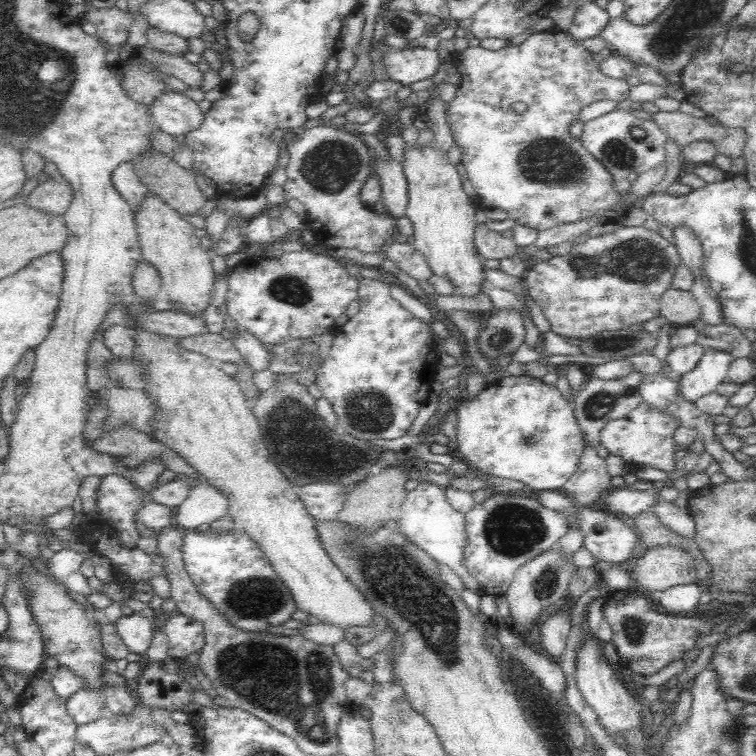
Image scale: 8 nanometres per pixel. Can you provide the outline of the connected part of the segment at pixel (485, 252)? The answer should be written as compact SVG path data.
M478 224L474 234L474 245L480 255L480 262L485 260L502 260L515 256L519 250L515 245L513 237L503 236L501 232L490 230L484 224Z

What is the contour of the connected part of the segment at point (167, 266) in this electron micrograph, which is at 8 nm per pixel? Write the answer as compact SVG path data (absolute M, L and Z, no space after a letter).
M149 190L140 208L133 214L141 261L146 261L158 271L162 283L161 290L166 293L172 304L178 306L178 312L203 317L206 306L211 302L212 285L217 277L212 269L212 256L209 250L200 246L199 238L194 235L195 228L182 218L182 214Z

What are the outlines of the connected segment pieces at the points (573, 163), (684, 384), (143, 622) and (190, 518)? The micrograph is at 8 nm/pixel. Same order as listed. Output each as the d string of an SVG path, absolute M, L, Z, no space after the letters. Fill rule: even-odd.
M552 30L541 33L533 33L520 45L512 45L497 50L490 51L484 49L478 45L477 47L468 47L461 52L460 58L458 58L458 64L455 66L458 74L460 74L460 84L457 85L456 94L454 98L445 106L446 120L450 127L453 140L458 144L461 152L461 163L466 169L466 176L472 184L472 188L476 191L476 197L479 198L481 206L483 208L500 208L504 210L506 214L516 220L518 224L524 224L530 228L536 228L536 230L546 230L547 228L556 226L557 224L568 224L569 222L576 222L581 218L586 218L592 215L610 215L607 219L608 222L618 221L620 217L627 211L621 204L620 193L613 189L612 182L613 178L610 172L606 170L606 167L596 160L581 143L580 140L571 137L570 126L572 122L579 118L582 108L594 104L594 102L600 102L600 100L612 100L612 102L622 102L629 98L630 85L626 82L626 79L610 78L606 76L602 69L600 69L600 62L596 62L592 58L591 52L586 50L586 47L582 44L582 41L575 39L569 32L565 33L562 30ZM514 102L524 102L527 110L517 115L512 111L512 104ZM616 207L616 214L611 216L607 212L612 208Z
M707 348L694 371L684 374L679 381L679 392L685 400L696 402L698 394L703 396L717 390L729 372L734 358L728 352Z
M134 612L131 616L122 616L114 626L130 652L144 654L154 634L152 623L152 618Z
M200 478L200 484L188 490L186 500L174 508L172 525L186 531L210 524L227 515L228 499L220 490Z

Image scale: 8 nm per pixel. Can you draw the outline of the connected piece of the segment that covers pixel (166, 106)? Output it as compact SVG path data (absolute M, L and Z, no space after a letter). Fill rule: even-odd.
M164 91L151 102L149 108L155 127L180 141L181 138L200 128L204 113L198 102L178 91Z

